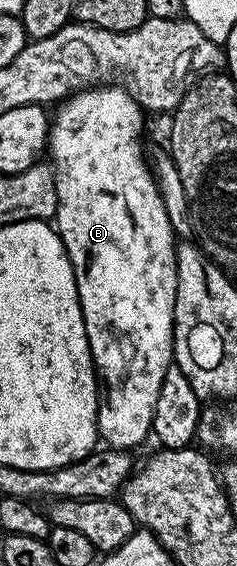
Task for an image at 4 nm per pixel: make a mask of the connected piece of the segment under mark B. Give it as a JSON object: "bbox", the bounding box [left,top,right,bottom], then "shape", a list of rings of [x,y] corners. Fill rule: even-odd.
{"bbox":[49,86,177,449],"shape":[[[115,86],[74,92],[56,115],[54,112],[49,127],[49,162],[55,168],[57,189],[53,223],[75,271],[75,288],[99,384],[99,439],[111,449],[132,449],[152,434],[157,393],[161,393],[161,381],[165,381],[165,373],[173,363],[177,236],[169,225],[169,213],[165,213],[152,164],[148,156],[143,156],[139,144],[145,112],[130,91]]]}

